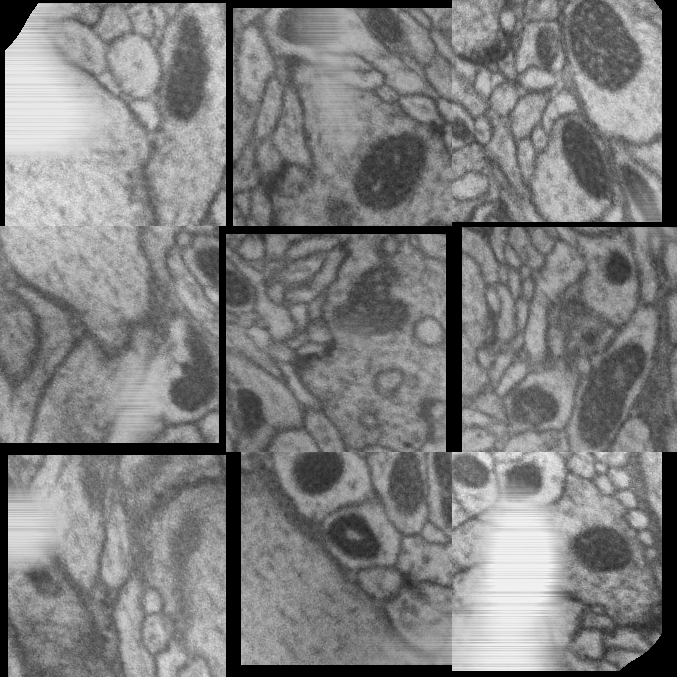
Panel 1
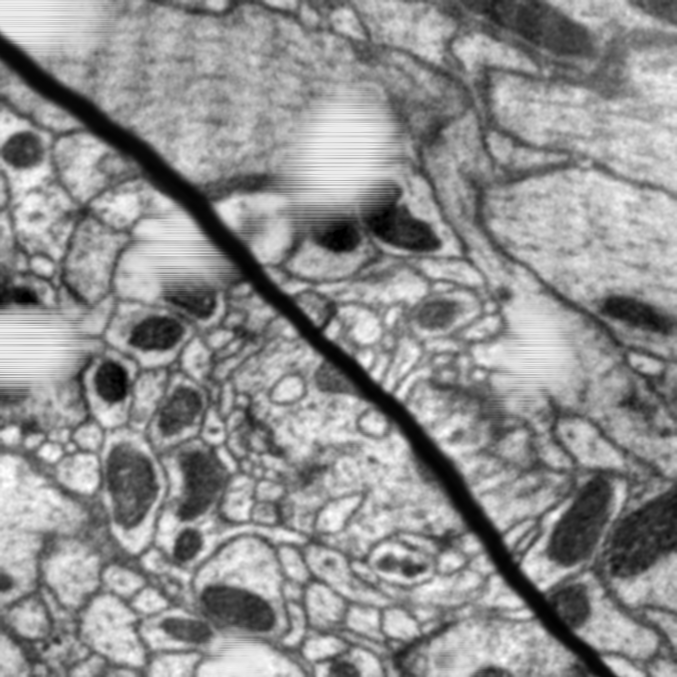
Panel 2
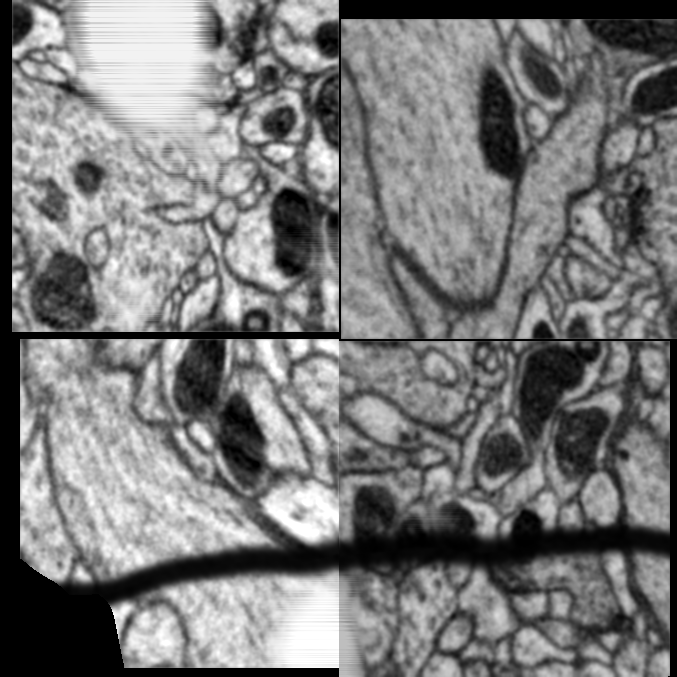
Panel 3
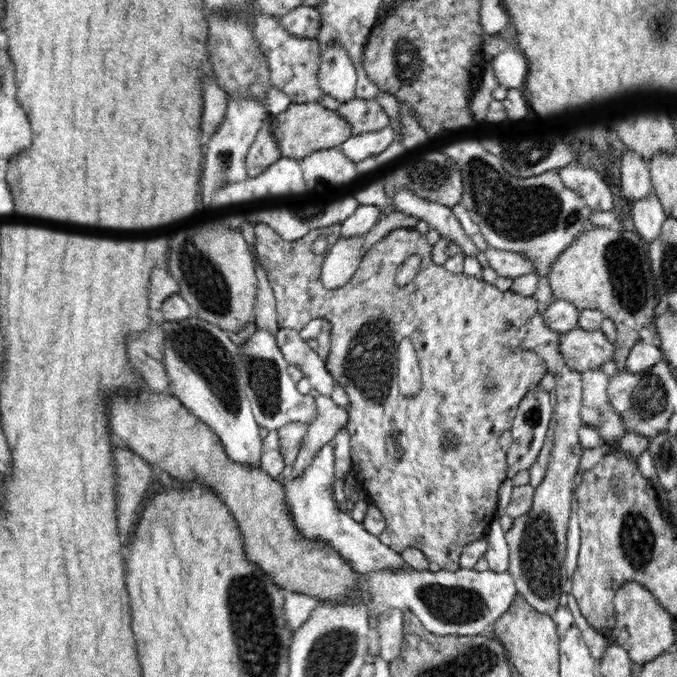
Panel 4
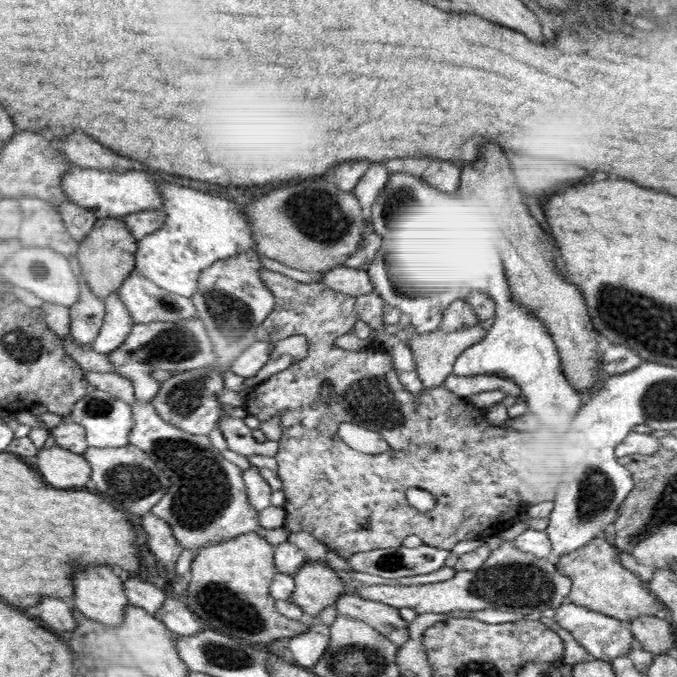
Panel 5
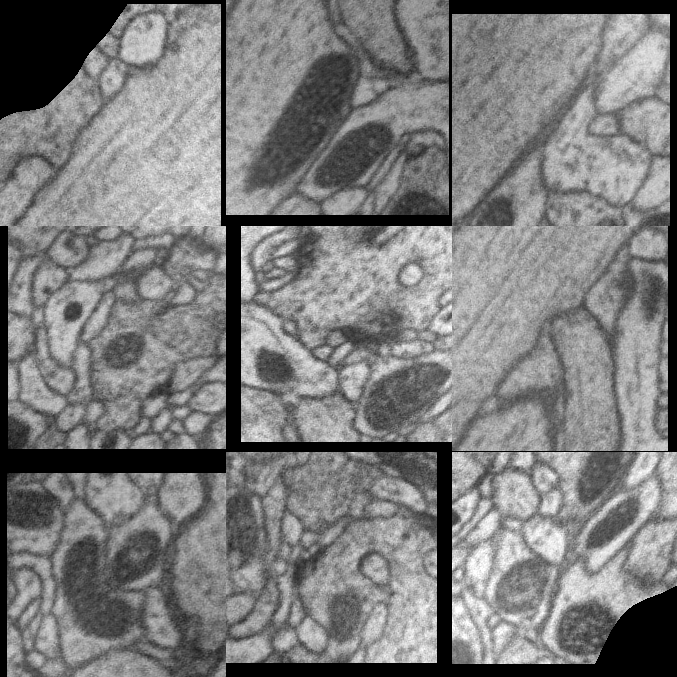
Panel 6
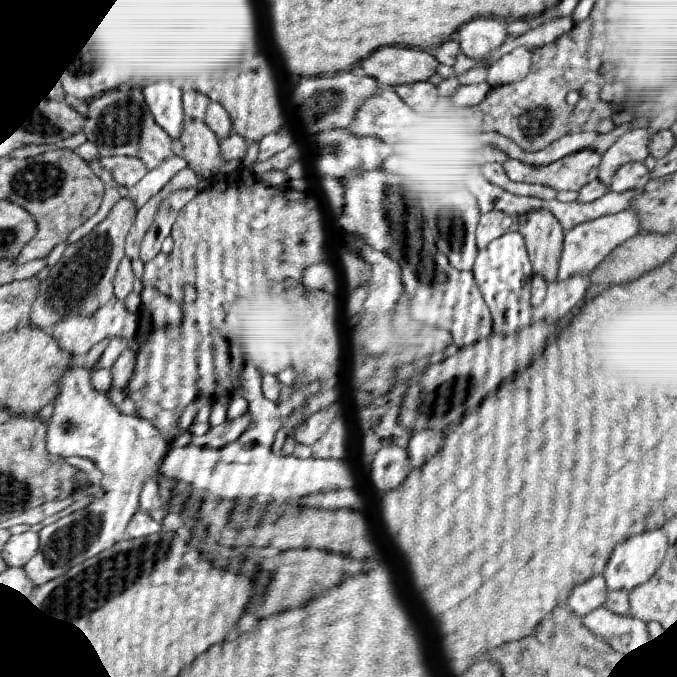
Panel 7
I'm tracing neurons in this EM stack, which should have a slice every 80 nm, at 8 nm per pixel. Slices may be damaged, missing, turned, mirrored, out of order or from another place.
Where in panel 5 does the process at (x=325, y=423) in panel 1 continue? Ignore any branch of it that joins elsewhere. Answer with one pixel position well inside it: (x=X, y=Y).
(x=339, y=279)

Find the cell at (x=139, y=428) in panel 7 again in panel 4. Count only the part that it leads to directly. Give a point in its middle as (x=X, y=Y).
(x=458, y=603)

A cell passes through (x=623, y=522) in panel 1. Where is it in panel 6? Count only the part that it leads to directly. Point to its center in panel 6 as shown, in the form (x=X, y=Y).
(x=137, y=348)

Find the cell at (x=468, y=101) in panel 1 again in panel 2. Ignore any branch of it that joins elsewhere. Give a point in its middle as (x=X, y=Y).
(x=449, y=592)

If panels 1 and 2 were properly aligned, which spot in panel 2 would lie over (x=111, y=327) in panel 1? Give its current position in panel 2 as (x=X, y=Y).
(x=476, y=186)

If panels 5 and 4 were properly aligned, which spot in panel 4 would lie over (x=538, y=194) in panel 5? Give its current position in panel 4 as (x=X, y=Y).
(x=161, y=493)

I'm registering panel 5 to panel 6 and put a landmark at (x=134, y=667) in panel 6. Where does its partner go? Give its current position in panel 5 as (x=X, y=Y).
(x=212, y=554)

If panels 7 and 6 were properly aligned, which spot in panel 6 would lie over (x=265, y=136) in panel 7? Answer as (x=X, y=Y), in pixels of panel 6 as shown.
(x=70, y=670)

